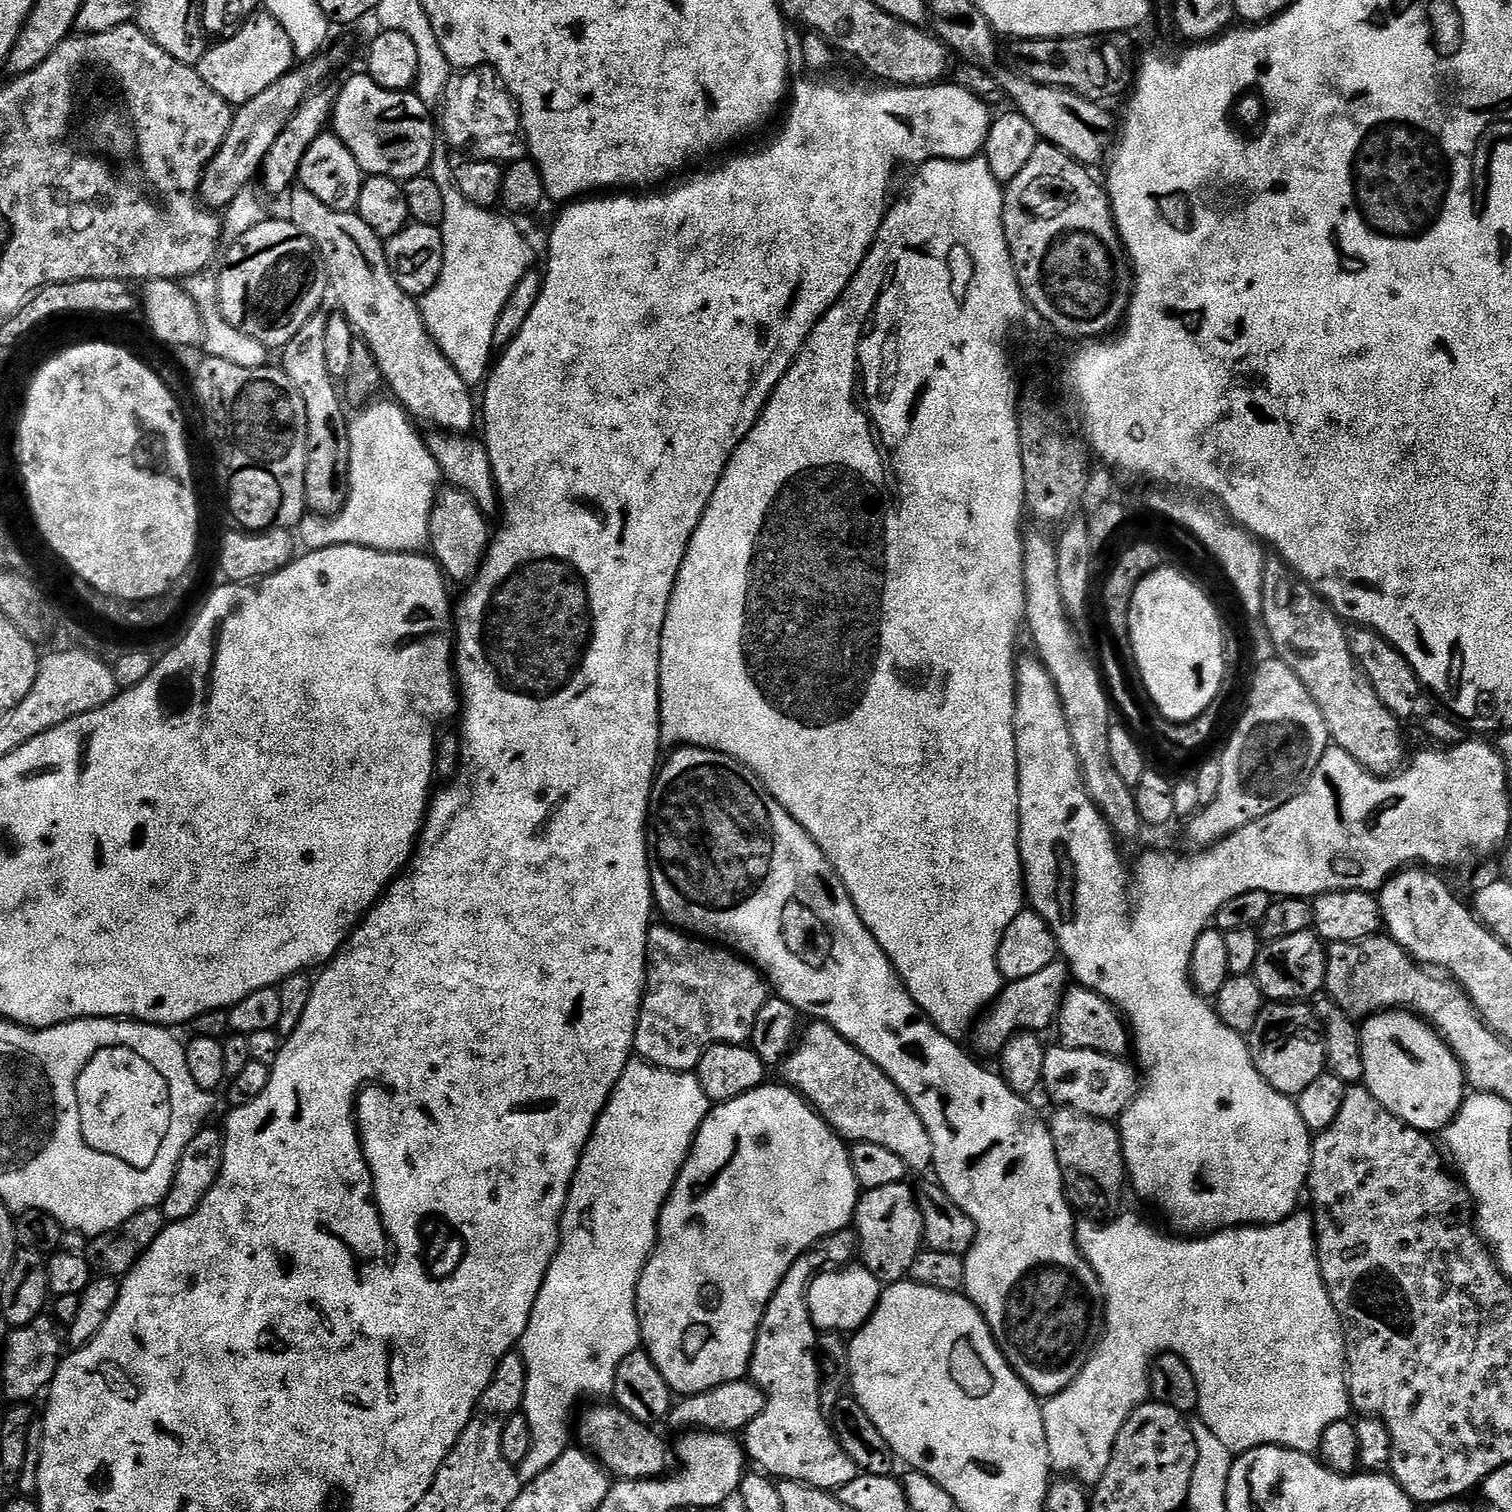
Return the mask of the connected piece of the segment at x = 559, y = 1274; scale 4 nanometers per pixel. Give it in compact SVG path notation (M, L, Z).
M639 1058L629 1060L626 1070L622 1070L622 1078L618 1078L616 1088L612 1091L608 1104L604 1107L604 1113L598 1118L590 1142L578 1162L578 1170L572 1179L568 1201L560 1219L560 1248L556 1252L556 1257L550 1262L548 1273L542 1282L542 1290L534 1302L530 1322L526 1326L524 1337L521 1338L518 1345L518 1351L524 1357L524 1365L526 1366L526 1394L524 1395L522 1415L526 1418L526 1422L530 1422L530 1434L532 1435L530 1454L526 1454L526 1462L518 1465L521 1481L527 1482L538 1478L538 1474L542 1474L542 1470L551 1466L570 1447L568 1435L571 1432L573 1435L574 1428L573 1425L571 1428L568 1423L572 1420L572 1411L576 1408L576 1400L582 1399L583 1396L607 1397L614 1386L614 1378L618 1374L618 1366L622 1362L622 1358L626 1358L626 1354L637 1351L641 1347L640 1323L636 1313L636 1287L640 1281L642 1270L646 1266L646 1262L652 1257L653 1248L656 1247L656 1231L660 1228L660 1215L664 1209L664 1203L668 1200L670 1190L690 1154L692 1143L696 1141L698 1130L705 1118L708 1117L709 1111L710 1101L702 1090L700 1080L692 1072L671 1072L665 1068L656 1068L647 1060Z

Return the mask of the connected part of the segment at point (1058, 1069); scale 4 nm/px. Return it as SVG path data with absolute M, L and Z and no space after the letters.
M1063 1046L1049 1047L1046 1051L1046 1066L1044 1067L1043 1091L1048 1091L1048 1096L1053 1100L1053 1105L1073 1108L1087 1116L1099 1120L1115 1121L1123 1116L1124 1111L1136 1101L1136 1095L1142 1090L1142 1080L1137 1069L1127 1063L1127 1059L1119 1056L1107 1056L1094 1050L1074 1050Z

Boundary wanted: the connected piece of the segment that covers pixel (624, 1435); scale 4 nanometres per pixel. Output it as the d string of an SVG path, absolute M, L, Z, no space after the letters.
M600 1402L597 1408L588 1408L584 1417L578 1420L579 1443L591 1452L617 1481L621 1480L659 1480L673 1471L676 1453L659 1436L655 1427L638 1422L626 1414L619 1406Z

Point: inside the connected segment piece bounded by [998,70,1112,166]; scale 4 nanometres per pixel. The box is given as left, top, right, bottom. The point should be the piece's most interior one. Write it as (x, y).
(1079, 127)

